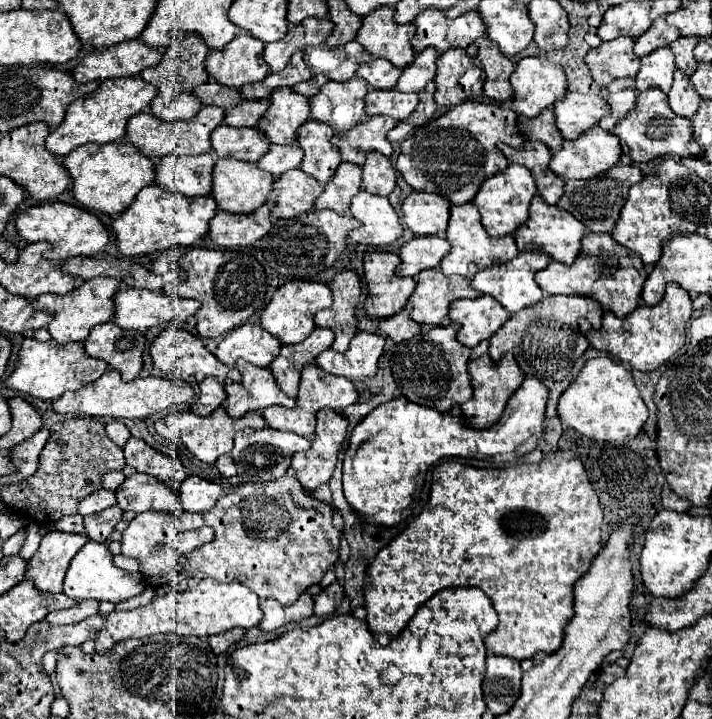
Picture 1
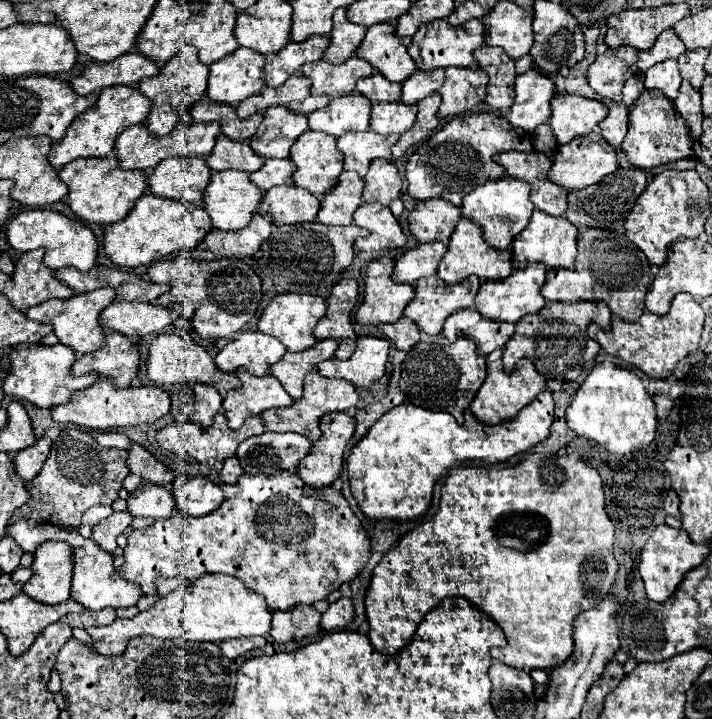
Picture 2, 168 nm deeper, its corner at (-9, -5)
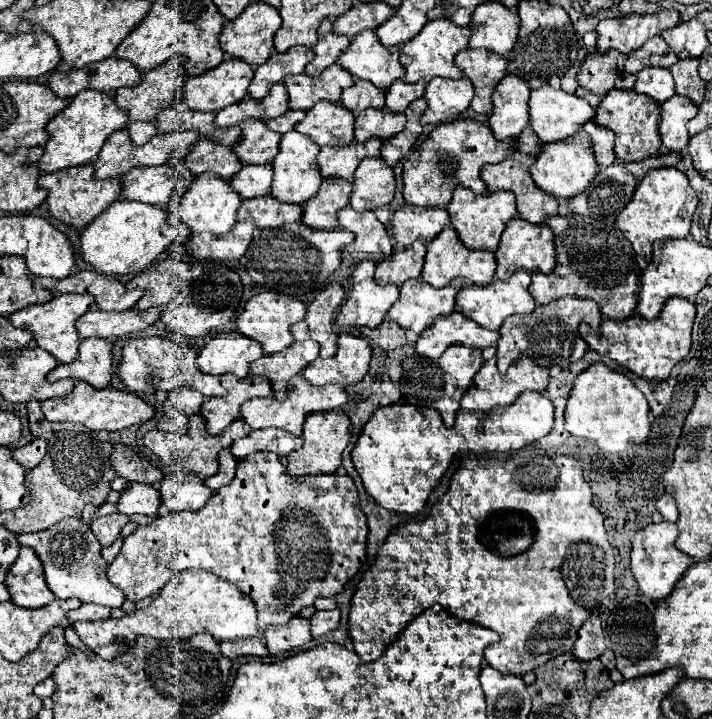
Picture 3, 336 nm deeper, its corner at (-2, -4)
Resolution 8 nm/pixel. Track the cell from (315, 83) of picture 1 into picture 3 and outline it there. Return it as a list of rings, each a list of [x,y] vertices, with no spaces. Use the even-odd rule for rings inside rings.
[[[286,111],[284,115],[280,115],[280,117],[272,119],[272,121],[268,119],[266,127],[272,129],[272,131],[278,131],[278,133],[288,133],[288,131],[294,129],[294,125],[296,125],[300,119],[304,119],[304,115],[306,115],[306,113],[302,113],[302,111]]]

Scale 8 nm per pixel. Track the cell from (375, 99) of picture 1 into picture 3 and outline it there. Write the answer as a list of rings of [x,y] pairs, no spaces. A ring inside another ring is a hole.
[[[362,111],[356,115],[354,123],[354,139],[356,141],[366,141],[370,137],[378,139],[388,139],[396,135],[404,127],[404,115],[402,113],[392,113],[392,111]]]

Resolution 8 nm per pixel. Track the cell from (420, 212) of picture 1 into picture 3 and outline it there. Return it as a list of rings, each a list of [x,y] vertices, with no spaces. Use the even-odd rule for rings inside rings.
[[[404,205],[392,215],[392,237],[402,247],[410,247],[416,239],[428,243],[448,223],[450,217],[444,207],[422,209],[422,207]]]

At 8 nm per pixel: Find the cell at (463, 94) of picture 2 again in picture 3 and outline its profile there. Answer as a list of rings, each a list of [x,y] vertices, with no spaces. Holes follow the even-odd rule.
[[[432,79],[426,85],[424,99],[428,103],[428,109],[422,115],[422,123],[428,125],[438,125],[444,121],[452,121],[460,117],[472,101],[472,83],[468,79]]]

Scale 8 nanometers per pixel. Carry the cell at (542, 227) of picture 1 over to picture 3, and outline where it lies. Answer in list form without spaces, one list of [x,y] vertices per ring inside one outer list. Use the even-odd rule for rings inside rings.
[[[514,217],[512,221],[508,221],[508,225],[500,237],[500,245],[496,249],[496,263],[498,263],[496,277],[508,279],[518,269],[550,273],[554,267],[554,259],[556,257],[554,257],[554,245],[552,245],[552,231],[548,231],[546,225],[524,223],[524,219]]]

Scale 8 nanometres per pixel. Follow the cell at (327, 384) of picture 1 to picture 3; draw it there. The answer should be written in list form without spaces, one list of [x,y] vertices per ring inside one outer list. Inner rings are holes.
[[[292,377],[288,383],[288,395],[284,401],[276,401],[272,397],[266,399],[250,399],[240,407],[240,417],[242,421],[250,427],[250,429],[268,429],[268,427],[280,427],[290,431],[292,435],[300,437],[302,435],[302,423],[306,419],[308,413],[314,411],[330,411],[330,409],[338,409],[348,401],[346,391],[340,385],[324,385],[324,387],[316,387],[310,385],[306,379],[302,377]]]

